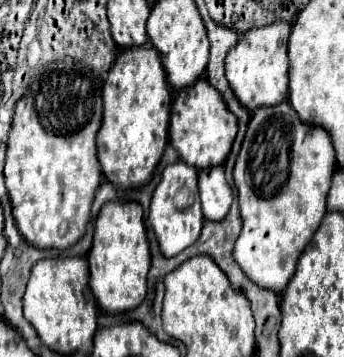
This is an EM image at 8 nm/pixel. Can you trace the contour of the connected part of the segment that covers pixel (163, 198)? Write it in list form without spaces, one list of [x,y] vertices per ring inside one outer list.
[[[180,160],[176,164],[170,164],[170,166],[164,168],[162,180],[160,180],[160,184],[156,186],[156,190],[152,194],[150,224],[152,224],[154,234],[158,238],[160,252],[166,258],[172,258],[172,256],[180,254],[184,248],[194,244],[196,238],[200,236],[204,216],[202,216],[202,208],[200,208],[200,196],[198,196],[196,178],[198,178],[198,170]]]

